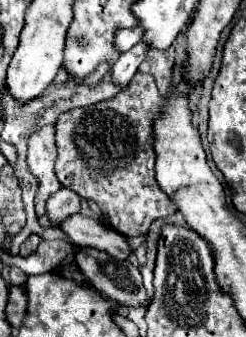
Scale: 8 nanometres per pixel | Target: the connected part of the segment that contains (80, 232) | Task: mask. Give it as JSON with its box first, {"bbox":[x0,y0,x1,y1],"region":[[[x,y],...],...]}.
{"bbox":[61,213,131,259],"region":[[[81,213],[69,217],[61,223],[61,229],[73,239],[79,247],[95,247],[99,251],[107,251],[115,259],[127,259],[131,253],[129,243],[125,237],[111,227],[101,225],[97,219],[83,217]]]}

